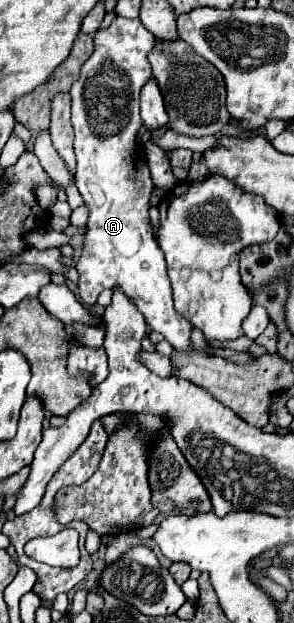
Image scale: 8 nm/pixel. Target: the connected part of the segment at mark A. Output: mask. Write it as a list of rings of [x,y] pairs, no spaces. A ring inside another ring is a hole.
[[[114,17],[112,25],[106,31],[96,31],[94,37],[94,53],[82,65],[80,79],[72,85],[72,125],[74,125],[74,149],[76,149],[76,185],[90,209],[88,231],[84,235],[82,253],[76,263],[76,271],[80,273],[80,301],[86,307],[94,307],[98,295],[104,289],[120,287],[124,295],[138,307],[138,311],[146,317],[146,323],[152,331],[164,335],[164,339],[178,351],[190,351],[190,331],[192,323],[186,321],[178,311],[174,311],[172,295],[170,295],[170,279],[166,273],[164,255],[154,239],[154,229],[148,215],[148,199],[154,191],[152,177],[146,165],[146,157],[142,147],[136,141],[136,133],[142,127],[140,119],[140,89],[152,79],[150,63],[146,63],[146,53],[154,45],[154,35],[146,31],[140,19],[122,19]]]

